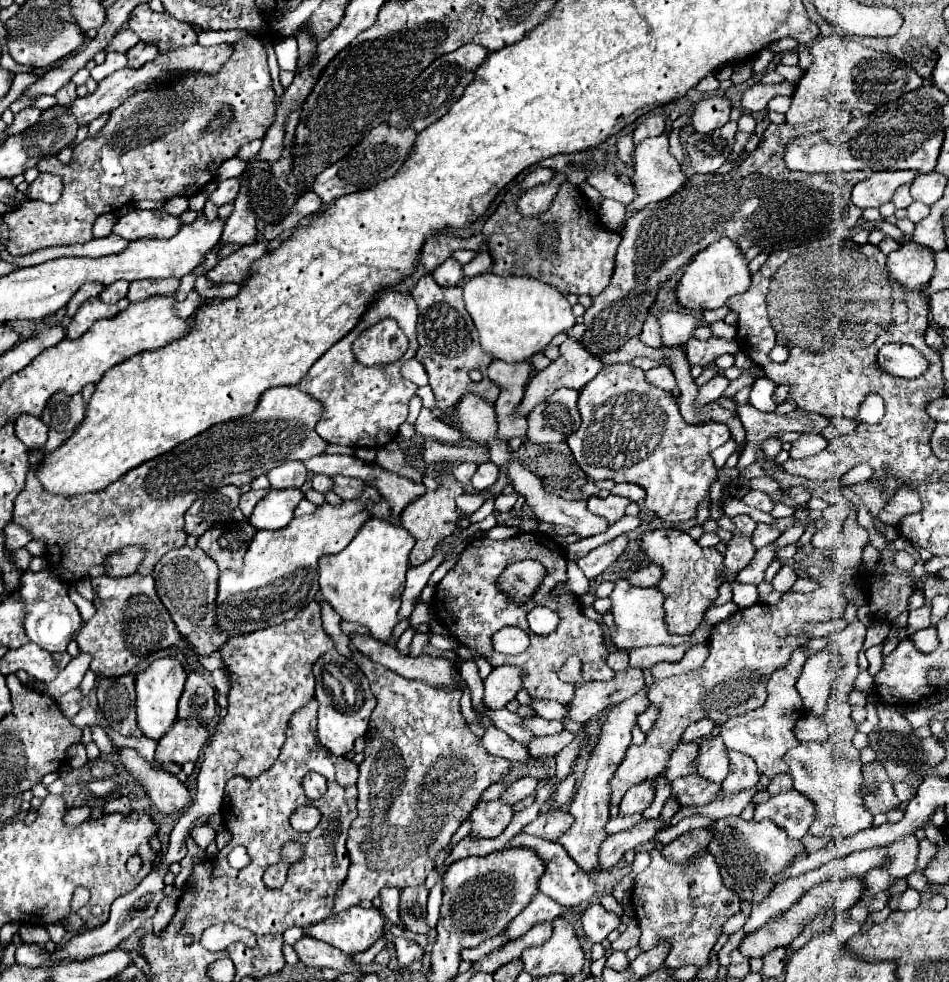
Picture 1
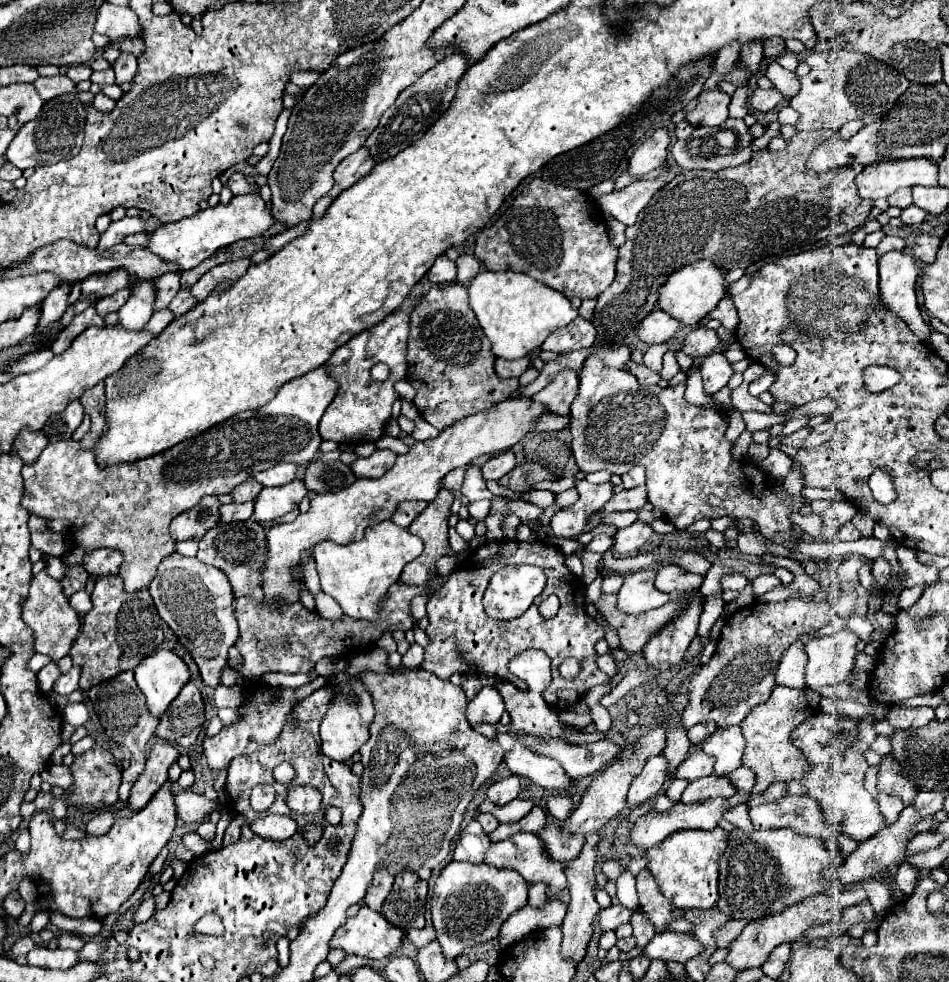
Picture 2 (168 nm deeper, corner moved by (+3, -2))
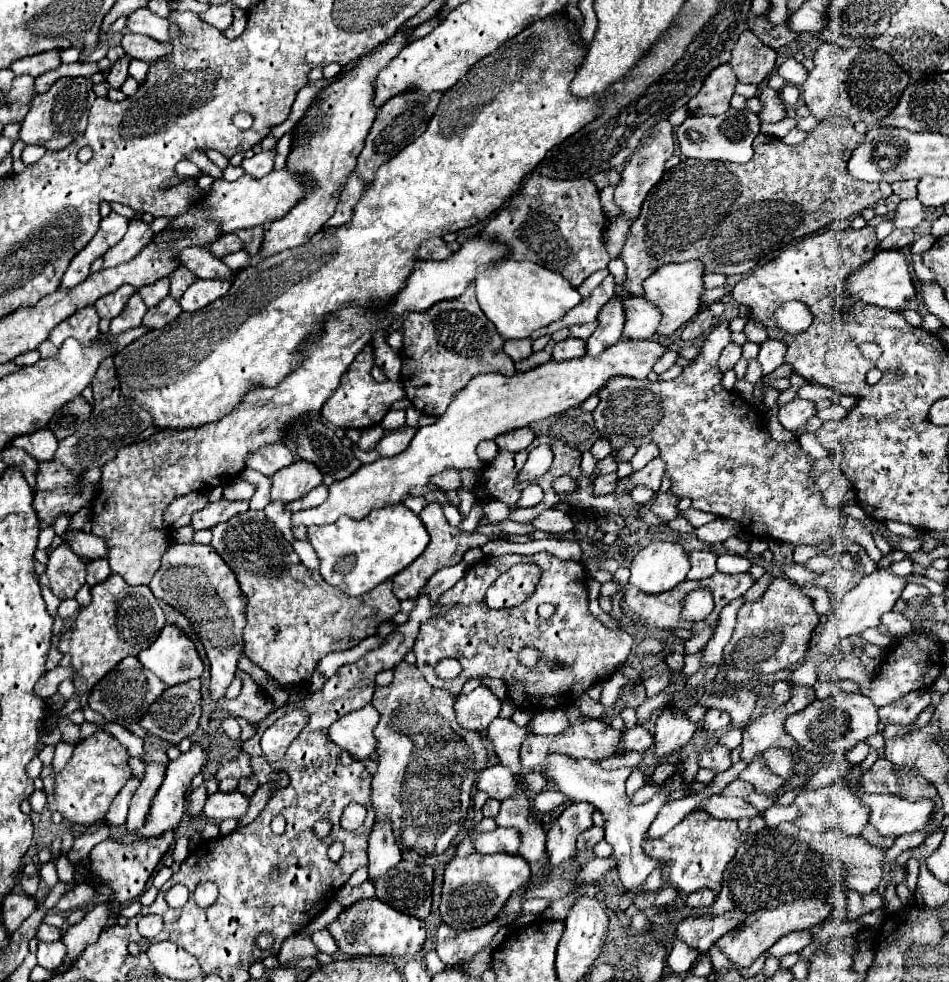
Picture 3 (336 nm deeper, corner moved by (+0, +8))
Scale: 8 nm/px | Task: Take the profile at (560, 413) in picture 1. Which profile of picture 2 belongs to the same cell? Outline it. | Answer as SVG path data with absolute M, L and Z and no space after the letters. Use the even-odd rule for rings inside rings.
M565 368L557 376L553 376L553 380L533 398L539 400L553 414L569 414L571 402L577 394L577 384L579 384L577 372Z

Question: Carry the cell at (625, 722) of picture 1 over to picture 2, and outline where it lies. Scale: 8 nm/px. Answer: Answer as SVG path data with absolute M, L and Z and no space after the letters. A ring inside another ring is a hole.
M597 832L589 834L587 836L587 844L581 850L581 854L575 860L571 860L569 868L565 870L565 874L567 874L567 888L571 892L571 902L569 902L569 908L567 908L567 916L565 916L563 924L561 924L561 930L563 930L561 952L563 952L565 960L571 960L575 964L579 964L585 958L585 954L587 954L587 944L589 944L591 934L593 934L593 922L595 922L595 916L601 910L597 900L595 900L595 896L593 896L593 880L595 880L593 868L595 868L595 858L597 858L597 850L595 850L597 842L599 842Z

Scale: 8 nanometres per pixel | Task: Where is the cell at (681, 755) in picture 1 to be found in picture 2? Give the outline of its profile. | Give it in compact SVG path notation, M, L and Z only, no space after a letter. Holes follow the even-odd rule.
M695 750L687 756L687 760L683 764L679 764L675 778L685 778L689 782L703 778L703 776L711 776L713 774L713 766L715 766L715 758L707 756L703 750Z

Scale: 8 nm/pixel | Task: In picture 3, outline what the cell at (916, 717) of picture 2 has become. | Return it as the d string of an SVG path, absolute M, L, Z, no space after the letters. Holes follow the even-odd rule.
M842 692L842 702L838 702L836 698L828 698L828 700L816 700L812 702L806 710L786 718L786 732L800 744L802 750L812 752L812 754L826 754L832 752L832 746L838 738L842 738L846 734L846 750L852 748L854 744L868 740L872 734L878 732L878 708L870 702L870 698L862 696L862 694L848 694Z

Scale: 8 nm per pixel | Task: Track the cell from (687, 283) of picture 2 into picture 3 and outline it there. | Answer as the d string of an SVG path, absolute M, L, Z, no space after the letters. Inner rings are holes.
M690 260L686 264L666 264L658 272L654 272L650 278L646 278L644 298L654 302L664 314L664 318L658 326L660 336L668 336L668 334L676 332L688 320L692 320L692 316L700 310L702 294L706 292L702 278L704 278L704 264L700 260Z

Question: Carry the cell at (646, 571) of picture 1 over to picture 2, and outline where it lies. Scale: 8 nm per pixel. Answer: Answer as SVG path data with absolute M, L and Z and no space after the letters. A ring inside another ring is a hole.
M671 564L671 566L661 566L657 570L657 580L655 586L663 592L693 592L699 590L703 584L703 576L695 576L693 572L683 572L683 568Z

